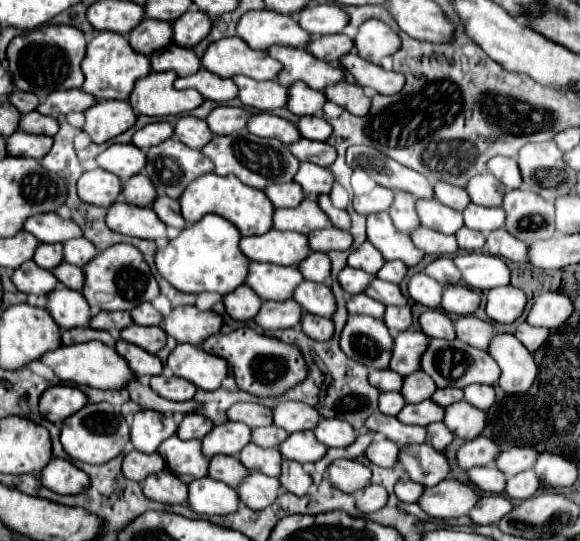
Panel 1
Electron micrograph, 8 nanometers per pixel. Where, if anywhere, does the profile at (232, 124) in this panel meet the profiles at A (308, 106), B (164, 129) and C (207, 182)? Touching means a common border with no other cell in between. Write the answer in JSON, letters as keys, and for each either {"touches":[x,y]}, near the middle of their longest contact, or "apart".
{"A":"apart","B":"apart","C":"apart"}

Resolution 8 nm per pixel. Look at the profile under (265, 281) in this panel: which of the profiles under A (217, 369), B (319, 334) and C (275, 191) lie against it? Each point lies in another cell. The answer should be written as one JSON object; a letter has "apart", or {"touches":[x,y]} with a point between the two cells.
{"A":"apart","B":"apart","C":"apart"}

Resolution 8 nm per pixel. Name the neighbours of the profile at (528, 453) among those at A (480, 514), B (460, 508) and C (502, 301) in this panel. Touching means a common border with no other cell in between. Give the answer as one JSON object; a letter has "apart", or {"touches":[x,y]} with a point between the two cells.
{"A":"apart","B":"apart","C":"apart"}

